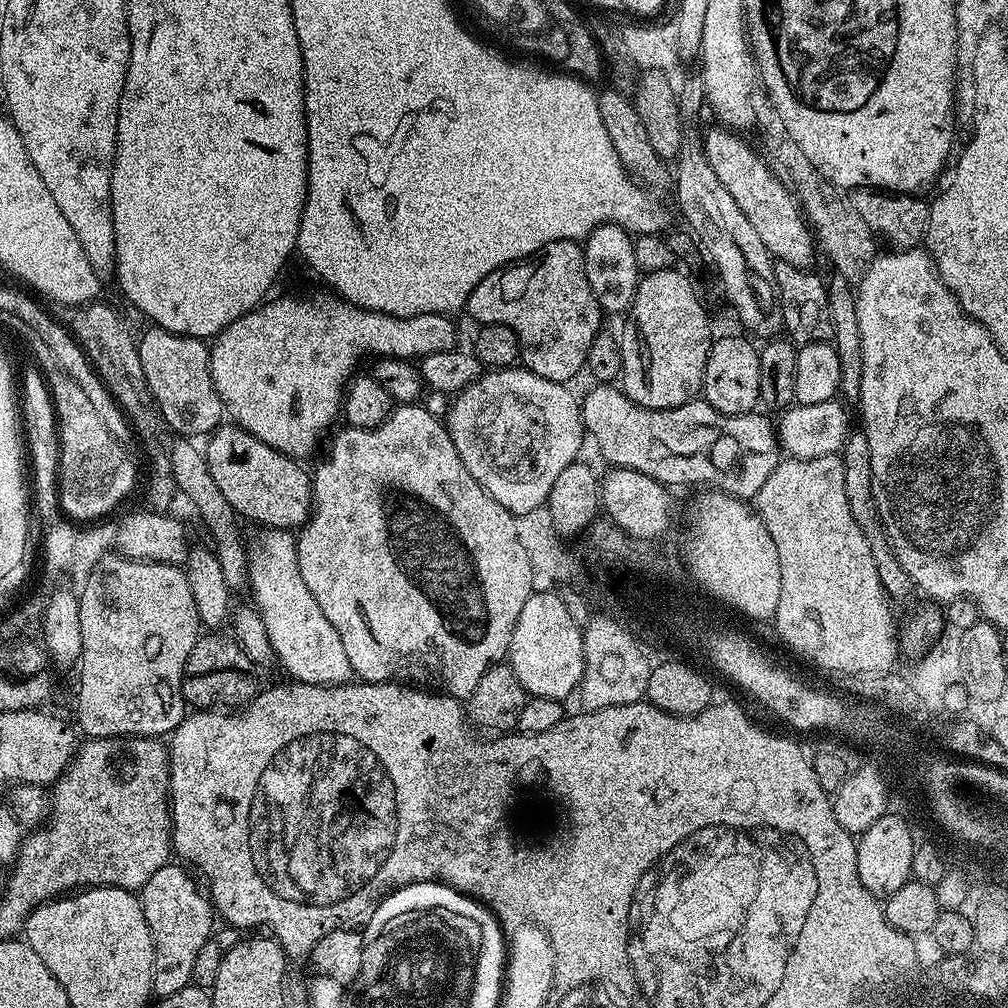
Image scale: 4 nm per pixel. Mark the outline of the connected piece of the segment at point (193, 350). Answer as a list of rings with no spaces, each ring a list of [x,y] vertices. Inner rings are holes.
[[[155,326],[149,327],[149,329],[149,332],[138,340],[138,368],[142,373],[142,380],[147,391],[154,397],[160,413],[164,415],[164,421],[167,422],[173,433],[187,434],[192,438],[207,437],[221,427],[223,420],[220,419],[225,419],[226,416],[224,403],[220,401],[220,395],[210,374],[209,345],[205,341],[199,340],[197,336],[174,334]]]

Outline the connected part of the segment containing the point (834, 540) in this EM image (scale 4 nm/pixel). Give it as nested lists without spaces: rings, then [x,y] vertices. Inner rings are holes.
[[[839,455],[809,460],[781,459],[770,478],[766,478],[762,490],[758,490],[754,507],[762,522],[766,522],[766,530],[770,530],[770,538],[774,538],[774,546],[778,549],[782,594],[778,598],[774,625],[785,646],[793,648],[802,659],[817,664],[821,673],[827,668],[852,672],[895,669],[898,664],[898,620],[892,617],[870,543],[850,512],[843,459]]]

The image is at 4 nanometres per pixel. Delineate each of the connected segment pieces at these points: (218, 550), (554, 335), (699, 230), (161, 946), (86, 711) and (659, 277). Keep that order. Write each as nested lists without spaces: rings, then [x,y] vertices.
[[[176,438],[172,442],[172,477],[176,479],[177,489],[184,492],[196,503],[196,508],[200,511],[202,519],[208,523],[208,528],[212,531],[212,536],[216,539],[214,551],[218,562],[222,566],[222,574],[226,577],[226,586],[229,593],[236,594],[249,587],[250,584],[250,552],[244,549],[244,544],[240,541],[240,536],[236,533],[236,523],[238,517],[236,511],[226,502],[222,496],[222,490],[218,488],[218,482],[210,474],[208,457],[203,451],[200,452],[188,438]]]
[[[575,240],[550,242],[536,255],[510,264],[499,272],[491,272],[489,276],[482,278],[482,282],[478,282],[478,286],[474,286],[466,305],[466,312],[469,312],[480,326],[510,326],[510,330],[516,332],[520,343],[520,360],[523,367],[559,384],[568,384],[579,372],[585,371],[588,351],[592,349],[594,338],[602,330],[600,303],[596,301],[594,290],[590,290],[590,282],[586,278],[584,249]]]
[[[687,135],[683,139],[674,164],[674,188],[675,184],[678,206],[687,222],[685,225],[693,232],[701,249],[706,250],[716,263],[724,292],[739,318],[756,333],[773,335],[782,318],[778,313],[775,283],[770,275],[772,257],[748,217],[710,166],[699,135]]]
[[[175,863],[162,865],[158,874],[154,874],[154,878],[150,878],[150,882],[146,882],[138,892],[140,905],[144,907],[152,937],[156,940],[156,972],[152,976],[152,990],[160,998],[178,994],[193,983],[192,975],[196,972],[200,951],[212,936],[214,905],[211,899],[200,893],[199,886],[192,881],[193,873]]]
[[[121,554],[104,556],[95,561],[95,567],[87,573],[88,581],[84,589],[79,589],[80,598],[80,621],[82,622],[82,652],[78,668],[84,671],[84,677],[80,680],[80,693],[76,696],[76,720],[80,723],[79,731],[85,737],[101,740],[111,736],[151,736],[153,738],[164,738],[176,731],[176,727],[184,720],[186,715],[186,701],[182,691],[186,679],[184,667],[188,659],[197,651],[201,643],[202,625],[198,606],[194,600],[194,594],[190,588],[187,571],[175,564],[162,564],[150,560],[131,560]]]
[[[673,266],[641,275],[627,317],[628,329],[622,332],[622,390],[633,402],[647,408],[677,408],[689,400],[697,399],[704,387],[704,371],[708,351],[712,349],[714,331],[708,325],[708,312],[700,305],[691,278],[683,276],[678,269]]]

